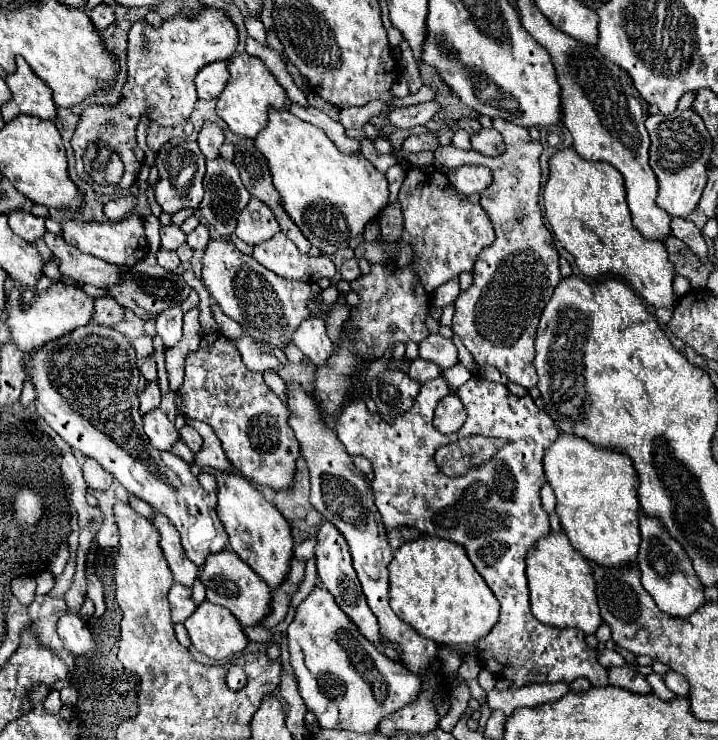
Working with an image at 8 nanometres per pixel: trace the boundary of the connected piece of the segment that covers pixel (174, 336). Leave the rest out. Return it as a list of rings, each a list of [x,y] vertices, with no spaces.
[[[170,307],[156,317],[156,331],[164,345],[172,347],[182,339],[182,307]]]

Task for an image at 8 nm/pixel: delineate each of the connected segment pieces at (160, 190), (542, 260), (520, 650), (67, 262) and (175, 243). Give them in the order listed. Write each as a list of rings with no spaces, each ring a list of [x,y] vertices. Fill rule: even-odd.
[[[174,137],[162,145],[156,157],[158,167],[158,183],[154,185],[156,201],[166,213],[176,213],[180,209],[196,209],[204,195],[202,191],[202,177],[206,171],[206,159],[196,141],[186,137]]]
[[[494,119],[494,129],[506,143],[506,153],[498,157],[464,153],[454,145],[438,147],[434,153],[434,165],[440,167],[440,171],[456,169],[460,165],[486,165],[494,173],[494,183],[480,193],[480,205],[492,219],[496,241],[478,255],[472,271],[474,283],[466,293],[460,293],[454,303],[452,331],[466,345],[480,367],[492,365],[512,383],[530,389],[538,385],[534,369],[534,335],[538,319],[554,293],[552,289],[560,283],[558,251],[552,243],[552,233],[544,225],[538,205],[538,157],[542,153],[542,145],[532,141],[526,127],[514,125],[506,119]],[[526,249],[534,251],[538,259],[506,259],[508,255],[516,255]]]
[[[438,375],[436,379],[422,385],[420,393],[414,399],[414,405],[396,419],[394,425],[388,425],[382,421],[380,415],[372,415],[366,409],[364,399],[354,399],[348,403],[342,411],[342,415],[336,421],[336,435],[340,443],[344,445],[346,453],[350,457],[362,455],[372,461],[374,467],[374,481],[372,489],[376,495],[376,507],[380,511],[382,523],[386,527],[414,527],[424,535],[434,535],[440,539],[454,541],[464,547],[468,559],[476,567],[476,571],[484,577],[496,599],[500,601],[500,619],[492,627],[492,631],[480,639],[476,645],[478,657],[484,667],[488,667],[496,677],[508,677],[512,679],[512,687],[522,687],[526,683],[544,683],[544,681],[562,681],[572,683],[578,677],[586,677],[592,681],[592,685],[608,685],[608,669],[604,669],[596,659],[596,649],[588,647],[584,641],[584,635],[580,631],[552,631],[552,627],[544,627],[542,623],[536,623],[536,617],[530,613],[528,607],[528,581],[526,581],[526,555],[532,543],[546,537],[550,531],[548,515],[542,509],[540,503],[540,489],[546,483],[544,469],[542,469],[542,457],[544,451],[554,443],[558,437],[558,429],[552,421],[552,417],[538,409],[534,399],[530,395],[516,397],[500,383],[490,383],[486,379],[472,377],[462,387],[456,389],[456,395],[462,399],[468,419],[464,427],[456,435],[442,435],[434,429],[432,417],[434,409],[440,399],[454,393],[446,379]],[[470,435],[486,435],[486,437],[502,437],[508,443],[496,453],[496,457],[484,465],[484,477],[446,477],[438,469],[434,461],[434,453],[442,445],[456,443]]]
[[[46,232],[43,239],[52,255],[58,259],[58,269],[62,277],[72,279],[76,285],[92,283],[96,287],[108,287],[112,283],[118,283],[120,275],[124,273],[124,269],[120,267],[112,267],[102,259],[78,251],[76,247],[68,245],[60,235]]]
[[[172,223],[160,227],[160,235],[162,235],[162,247],[164,249],[170,249],[170,251],[174,251],[182,243],[186,243],[186,235],[180,231],[180,227],[176,227]]]

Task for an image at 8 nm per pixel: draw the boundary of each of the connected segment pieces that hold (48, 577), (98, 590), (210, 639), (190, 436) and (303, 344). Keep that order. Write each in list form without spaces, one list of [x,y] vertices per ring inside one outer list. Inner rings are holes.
[[[50,571],[40,573],[40,575],[36,577],[36,583],[38,583],[36,593],[38,593],[38,595],[46,595],[46,593],[48,593],[48,591],[54,587],[54,575],[52,575]]]
[[[86,574],[85,578],[87,580],[86,595],[88,595],[88,597],[94,601],[94,607],[96,607],[94,617],[100,617],[100,615],[104,613],[104,609],[106,609],[106,605],[104,605],[103,584],[96,574]]]
[[[208,601],[184,621],[184,627],[192,647],[210,659],[232,659],[248,645],[236,617],[226,607]]]
[[[184,425],[184,427],[180,429],[180,437],[182,437],[182,441],[184,441],[194,453],[200,451],[200,447],[202,447],[202,437],[198,435],[198,431],[196,431],[192,425]]]
[[[310,317],[304,319],[300,323],[300,327],[296,329],[296,337],[294,337],[294,345],[314,363],[314,365],[322,365],[326,363],[326,359],[332,355],[332,341],[326,335],[326,327],[324,327],[324,319],[322,317]]]

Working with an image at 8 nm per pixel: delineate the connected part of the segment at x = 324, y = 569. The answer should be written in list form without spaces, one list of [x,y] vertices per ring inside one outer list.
[[[324,521],[320,531],[318,531],[318,539],[316,539],[316,567],[318,567],[318,577],[324,585],[324,589],[328,589],[336,603],[340,605],[340,609],[344,613],[350,615],[350,619],[354,619],[354,623],[358,625],[360,633],[370,639],[372,643],[378,643],[382,641],[380,633],[378,633],[378,621],[374,617],[374,613],[370,611],[370,607],[366,605],[366,599],[360,597],[362,595],[362,587],[360,587],[360,581],[356,577],[356,571],[352,567],[352,555],[350,555],[350,547],[344,539],[344,535],[330,523],[330,521]]]

